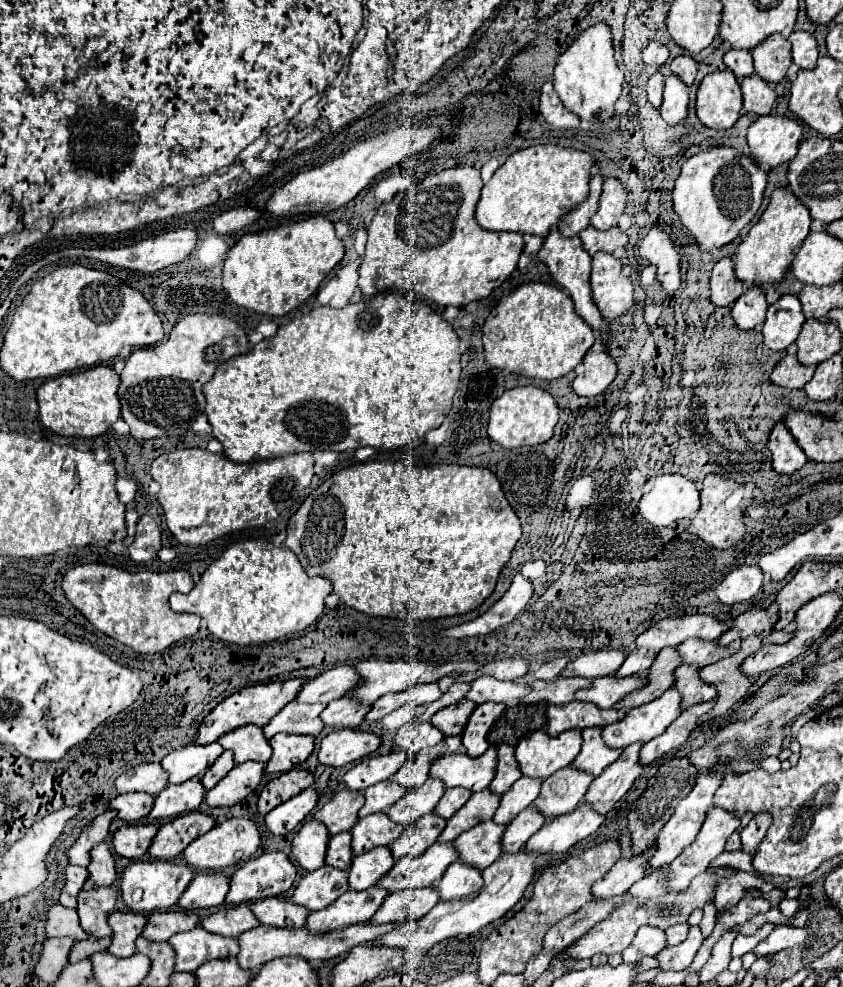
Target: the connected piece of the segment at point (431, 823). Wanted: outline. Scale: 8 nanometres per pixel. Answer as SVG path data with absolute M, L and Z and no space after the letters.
M434 813L420 817L416 823L406 827L402 835L390 845L392 857L402 859L402 857L422 855L430 845L436 843L444 827L446 827L446 821L442 817L436 817Z

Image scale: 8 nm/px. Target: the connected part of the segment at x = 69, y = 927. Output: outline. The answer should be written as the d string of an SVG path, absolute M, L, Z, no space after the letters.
M58 903L50 907L44 929L46 929L46 937L72 937L72 939L86 939L88 937L78 923L76 909L66 909Z

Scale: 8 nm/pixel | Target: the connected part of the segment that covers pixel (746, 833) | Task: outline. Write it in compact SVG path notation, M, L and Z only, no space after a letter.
M768 813L754 815L750 825L744 827L742 833L740 833L740 837L742 837L742 851L746 851L746 853L750 853L754 857L758 845L766 837L766 831L768 831L770 825L772 825L772 815L768 815Z

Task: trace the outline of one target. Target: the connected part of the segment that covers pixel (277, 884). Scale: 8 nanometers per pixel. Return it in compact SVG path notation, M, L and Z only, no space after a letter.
M264 853L250 859L232 875L224 903L240 905L264 897L278 897L292 887L294 879L296 867L284 853Z

